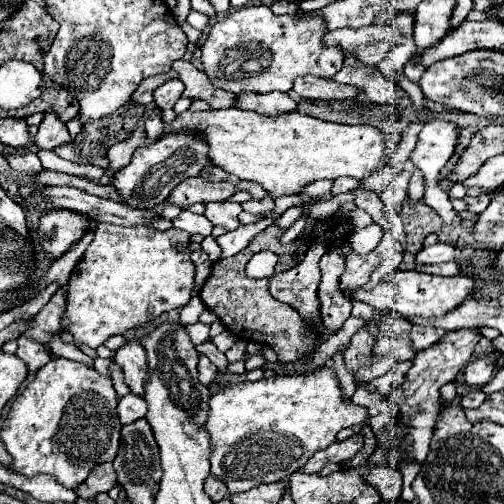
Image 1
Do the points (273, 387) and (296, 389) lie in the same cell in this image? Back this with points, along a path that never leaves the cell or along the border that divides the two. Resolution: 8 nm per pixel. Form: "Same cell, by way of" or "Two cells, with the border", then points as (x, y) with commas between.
Same cell, by way of (284, 389)

